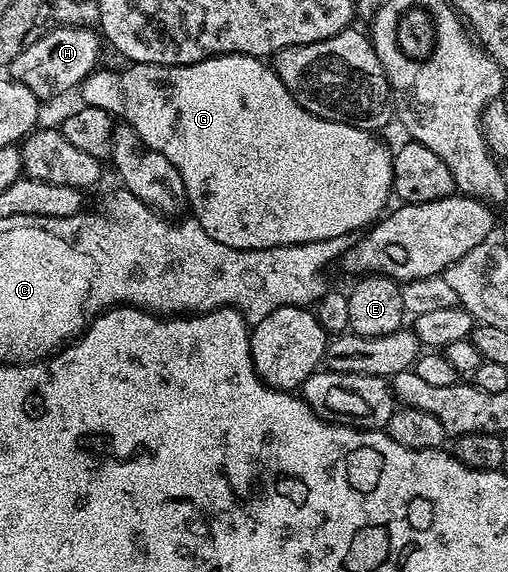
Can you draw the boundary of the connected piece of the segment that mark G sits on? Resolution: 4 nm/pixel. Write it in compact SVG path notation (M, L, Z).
M224 53L224 54L223 54L223 55L219 55L219 56L218 56L218 57L208 57L208 58L207 58L207 59L203 59L203 60L202 60L202 61L200 61L200 62L199 62L199 63L191 63L191 64L190 64L190 65L139 65L139 64L136 64L136 63L129 63L129 64L126 64L126 65L125 65L125 66L124 66L124 67L125 67L125 68L126 68L126 69L104 69L104 67L101 67L101 68L98 68L98 69L97 69L97 70L96 70L96 71L94 71L94 72L92 72L92 73L90 73L90 75L89 75L89 78L87 78L87 80L86 80L86 81L82 81L82 82L81 82L81 84L80 84L80 86L79 86L79 94L80 94L80 93L81 93L81 97L82 97L82 99L83 99L83 100L81 100L81 101L82 101L82 102L84 102L84 104L85 104L85 105L90 105L90 106L91 106L91 107L97 107L97 108L102 108L102 109L103 109L103 111L105 111L105 112L107 112L107 113L110 113L110 114L112 114L112 115L113 115L113 117L114 117L114 118L117 118L117 119L120 119L120 120L121 120L121 121L122 121L122 122L124 122L124 124L126 124L126 125L130 125L130 126L131 126L131 127L135 127L135 131L136 131L136 132L137 132L137 134L138 134L138 135L139 135L139 139L143 139L143 143L147 143L147 147L148 147L148 148L149 148L149 149L154 149L154 150L155 150L155 151L159 151L159 155L164 155L164 156L165 156L165 158L166 158L166 159L171 159L171 163L175 163L175 171L179 171L179 179L183 179L183 187L184 187L184 188L185 188L185 199L186 199L186 202L187 202L187 205L188 205L188 208L189 208L189 209L190 209L190 210L191 210L191 209L192 209L192 208L193 208L193 213L191 213L191 217L192 217L192 220L195 220L195 221L197 221L197 222L198 222L198 223L199 223L199 224L201 224L201 226L202 226L202 227L203 227L203 231L207 231L207 235L211 235L211 239L215 239L215 243L223 243L223 244L224 244L224 245L226 245L226 246L227 246L227 247L235 247L235 248L236 248L236 249L270 249L270 248L271 248L271 247L283 247L283 246L284 246L284 245L302 245L302 244L303 244L303 243L315 243L315 242L316 242L316 241L318 241L318 240L319 240L319 239L335 239L335 238L336 238L336 237L349 237L349 236L350 236L350 235L353 235L353 232L355 232L355 231L356 231L356 229L361 229L361 228L362 228L362 229L361 229L361 230L364 230L364 229L365 229L365 228L366 228L366 227L369 227L369 226L372 226L372 225L373 225L373 224L374 224L374 222L376 222L376 221L377 221L377 220L378 220L378 218L380 218L380 217L381 217L381 216L382 216L382 214L384 214L384 213L385 213L385 212L386 212L386 209L387 209L387 206L385 206L385 204L387 204L387 203L388 203L388 201L389 201L389 197L390 197L390 201L391 201L391 194L392 194L392 193L393 193L393 153L392 153L392 152L391 152L391 149L388 149L388 147L387 147L387 146L385 146L385 145L384 145L384 143L383 143L383 142L381 142L381 141L380 141L380 139L379 139L379 138L377 138L377 137L380 137L380 136L378 136L378 134L377 134L377 133L376 133L376 132L373 132L373 131L370 131L370 130L367 130L367 129L360 129L360 128L359 128L359 127L355 127L355 126L354 126L354 125L348 125L348 124L347 124L347 123L339 123L339 122L338 122L338 121L328 121L328 120L327 120L327 119L323 119L323 118L322 118L322 117L316 117L316 116L315 116L315 115L311 115L311 111L307 111L307 110L306 110L306 109L305 109L305 108L303 108L303 106L301 106L301 105L300 105L300 104L299 104L299 103L298 103L298 101L296 101L296 99L294 99L294 98L293 98L293 96L292 96L292 95L291 95L291 91L287 91L287 87L283 87L283 79L279 79L279 75L278 75L278 74L277 74L277 73L276 73L276 72L275 72L275 70L274 70L274 69L273 69L273 67L272 67L272 64L269 64L269 63L266 63L266 62L265 62L265 61L264 61L264 60L262 60L262 58L259 58L259 57L252 57L252 56L251 56L251 55L243 55L243 54L242 54L242 53Z

